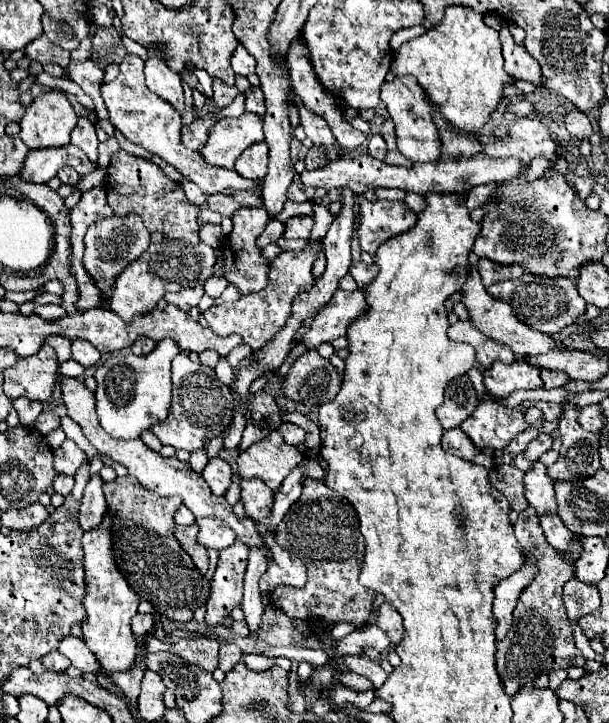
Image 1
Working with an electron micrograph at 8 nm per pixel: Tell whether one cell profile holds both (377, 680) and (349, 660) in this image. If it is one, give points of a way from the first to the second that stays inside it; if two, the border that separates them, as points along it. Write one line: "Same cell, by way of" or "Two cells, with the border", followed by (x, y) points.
Same cell, by way of (365, 669)

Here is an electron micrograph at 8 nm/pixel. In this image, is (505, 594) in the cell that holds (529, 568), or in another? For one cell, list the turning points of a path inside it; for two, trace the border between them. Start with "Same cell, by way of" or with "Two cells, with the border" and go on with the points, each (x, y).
Same cell, by way of (517, 581)

